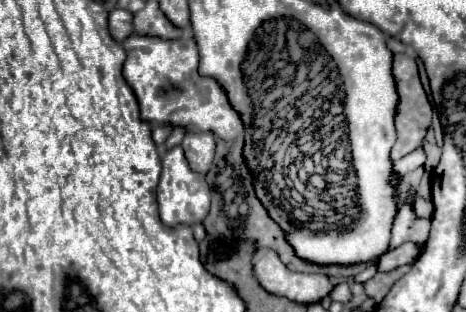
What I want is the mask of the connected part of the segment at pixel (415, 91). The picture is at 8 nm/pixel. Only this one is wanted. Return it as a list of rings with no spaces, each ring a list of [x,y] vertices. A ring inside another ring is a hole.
[[[395,54],[393,56],[393,76],[397,82],[397,92],[399,92],[399,108],[397,108],[397,116],[395,116],[395,126],[397,126],[397,142],[391,150],[391,158],[399,160],[405,154],[413,152],[415,148],[421,146],[421,142],[425,140],[425,134],[431,126],[431,114],[433,108],[429,104],[429,98],[421,86],[419,80],[419,72],[417,72],[417,62],[413,58],[409,58],[407,54]]]

